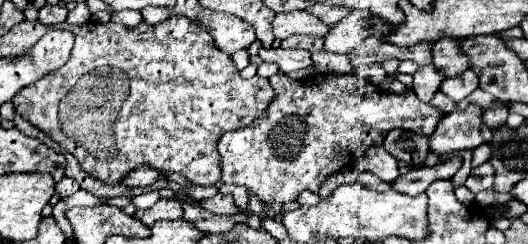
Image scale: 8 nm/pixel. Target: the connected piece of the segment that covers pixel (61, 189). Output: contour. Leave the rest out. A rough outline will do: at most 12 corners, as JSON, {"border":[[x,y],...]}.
{"border":[[62,178],[56,184],[60,200],[80,190],[74,178]]}

